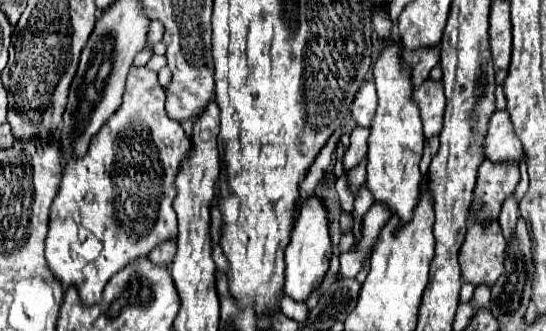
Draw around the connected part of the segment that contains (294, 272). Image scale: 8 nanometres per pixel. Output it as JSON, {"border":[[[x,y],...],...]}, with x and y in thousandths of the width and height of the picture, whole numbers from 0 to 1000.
{"border":[[[571,592],[557,610],[549,628],[549,647],[542,659],[531,737],[524,749],[524,822],[520,822],[520,888],[538,900],[542,912],[560,912],[571,888],[575,864],[590,852],[590,840],[601,822],[608,779],[608,731],[601,713],[601,640],[593,616]]]}

